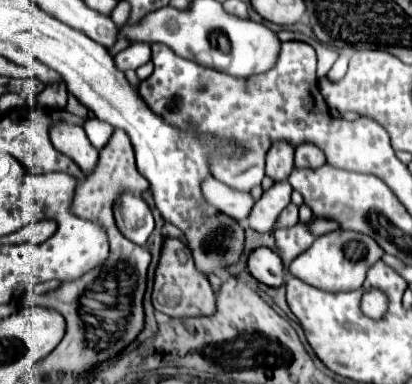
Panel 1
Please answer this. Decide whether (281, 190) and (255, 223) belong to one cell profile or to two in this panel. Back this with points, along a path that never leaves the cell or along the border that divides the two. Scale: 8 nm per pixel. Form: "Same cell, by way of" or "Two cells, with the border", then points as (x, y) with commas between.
Same cell, by way of (257, 221)

